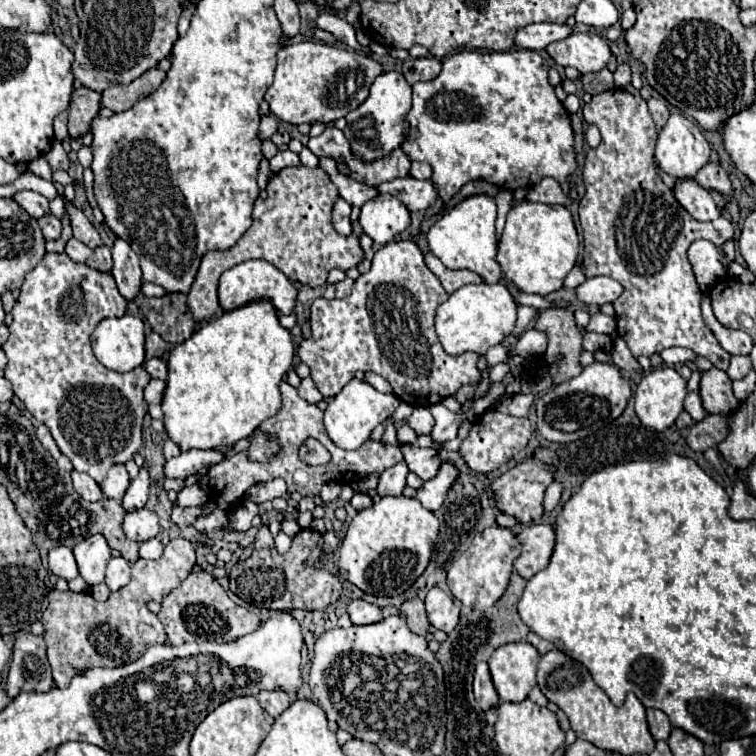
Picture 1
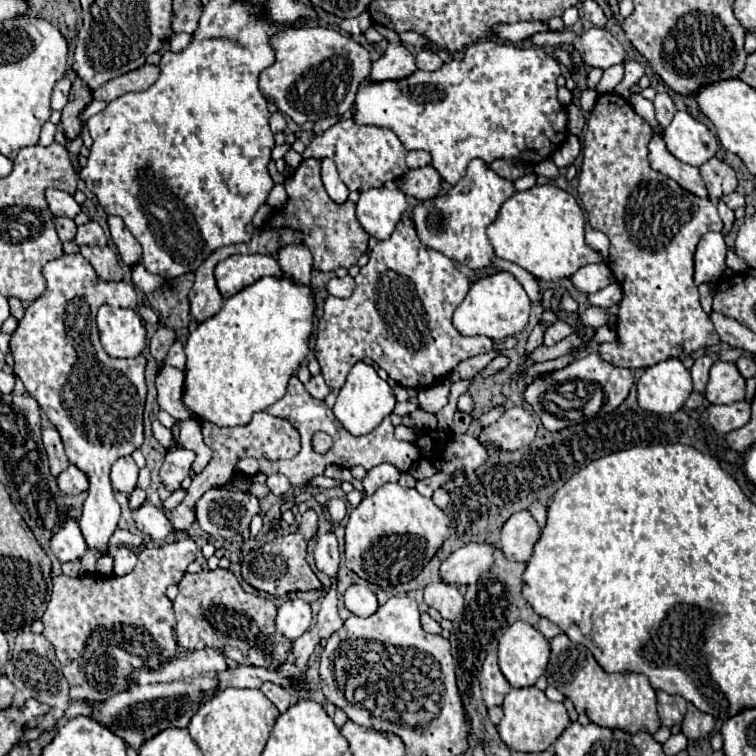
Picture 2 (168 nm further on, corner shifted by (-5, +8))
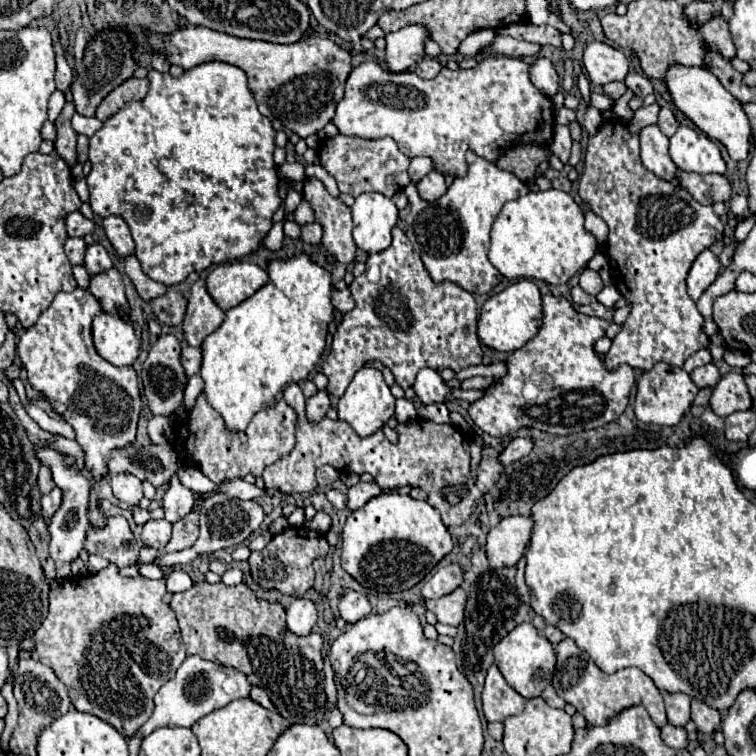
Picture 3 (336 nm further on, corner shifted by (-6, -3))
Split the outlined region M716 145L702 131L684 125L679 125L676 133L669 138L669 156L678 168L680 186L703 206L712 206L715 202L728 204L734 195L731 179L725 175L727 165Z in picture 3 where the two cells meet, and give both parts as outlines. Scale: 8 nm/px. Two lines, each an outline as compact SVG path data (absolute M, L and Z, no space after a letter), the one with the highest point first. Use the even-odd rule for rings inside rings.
M679 125L669 138L669 156L683 172L725 175L727 165L716 145L702 131Z
M679 169L677 175L680 186L703 206L712 206L715 202L728 204L733 198L733 185L726 175L695 174Z

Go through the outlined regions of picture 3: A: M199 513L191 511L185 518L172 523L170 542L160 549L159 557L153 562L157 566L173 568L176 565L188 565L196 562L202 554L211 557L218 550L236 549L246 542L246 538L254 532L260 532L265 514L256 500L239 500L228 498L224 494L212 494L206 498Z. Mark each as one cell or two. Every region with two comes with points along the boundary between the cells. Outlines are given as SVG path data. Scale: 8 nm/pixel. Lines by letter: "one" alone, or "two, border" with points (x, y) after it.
A: two, border (199, 513), (198, 534), (194, 543), (183, 550), (159, 555)

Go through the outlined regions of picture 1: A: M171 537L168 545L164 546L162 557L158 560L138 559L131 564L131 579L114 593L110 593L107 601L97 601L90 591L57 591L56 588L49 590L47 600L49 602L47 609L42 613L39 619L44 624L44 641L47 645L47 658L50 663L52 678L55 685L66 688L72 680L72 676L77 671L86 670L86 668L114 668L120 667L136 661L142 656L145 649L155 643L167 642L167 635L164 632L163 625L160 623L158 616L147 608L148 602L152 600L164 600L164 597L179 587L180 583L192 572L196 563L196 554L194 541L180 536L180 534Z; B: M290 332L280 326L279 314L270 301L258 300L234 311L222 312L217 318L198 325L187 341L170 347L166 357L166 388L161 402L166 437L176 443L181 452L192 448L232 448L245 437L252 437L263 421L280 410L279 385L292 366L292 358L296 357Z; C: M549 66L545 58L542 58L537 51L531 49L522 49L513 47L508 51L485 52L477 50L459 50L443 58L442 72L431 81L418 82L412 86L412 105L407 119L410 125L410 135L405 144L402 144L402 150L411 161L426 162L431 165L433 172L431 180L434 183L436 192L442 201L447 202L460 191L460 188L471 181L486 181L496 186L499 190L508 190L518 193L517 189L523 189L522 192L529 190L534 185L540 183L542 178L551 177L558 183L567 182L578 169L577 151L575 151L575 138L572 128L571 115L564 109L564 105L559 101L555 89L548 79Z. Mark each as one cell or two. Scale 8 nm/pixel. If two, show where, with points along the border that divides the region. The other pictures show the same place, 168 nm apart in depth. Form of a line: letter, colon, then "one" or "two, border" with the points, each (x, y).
A: one
B: one
C: one

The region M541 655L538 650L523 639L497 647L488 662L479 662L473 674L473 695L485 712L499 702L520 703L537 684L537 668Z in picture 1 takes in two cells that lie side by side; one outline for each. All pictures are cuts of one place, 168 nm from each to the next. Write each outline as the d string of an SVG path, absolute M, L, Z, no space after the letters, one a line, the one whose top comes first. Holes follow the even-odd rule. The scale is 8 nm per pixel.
M523 639L497 647L488 660L492 683L499 702L520 703L537 684L541 655Z
M479 662L473 674L473 695L485 712L499 704L499 697L492 683L488 662Z

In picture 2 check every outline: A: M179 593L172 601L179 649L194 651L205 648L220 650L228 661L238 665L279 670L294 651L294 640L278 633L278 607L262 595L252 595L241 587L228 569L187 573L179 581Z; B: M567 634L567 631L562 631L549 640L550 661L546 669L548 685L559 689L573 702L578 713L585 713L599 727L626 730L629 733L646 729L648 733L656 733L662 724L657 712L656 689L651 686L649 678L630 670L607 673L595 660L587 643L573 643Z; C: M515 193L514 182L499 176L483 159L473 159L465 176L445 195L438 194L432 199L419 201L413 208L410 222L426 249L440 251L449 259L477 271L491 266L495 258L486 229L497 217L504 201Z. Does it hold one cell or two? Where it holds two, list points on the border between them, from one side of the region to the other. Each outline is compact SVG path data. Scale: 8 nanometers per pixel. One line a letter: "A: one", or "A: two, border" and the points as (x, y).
A: one
B: one
C: one

